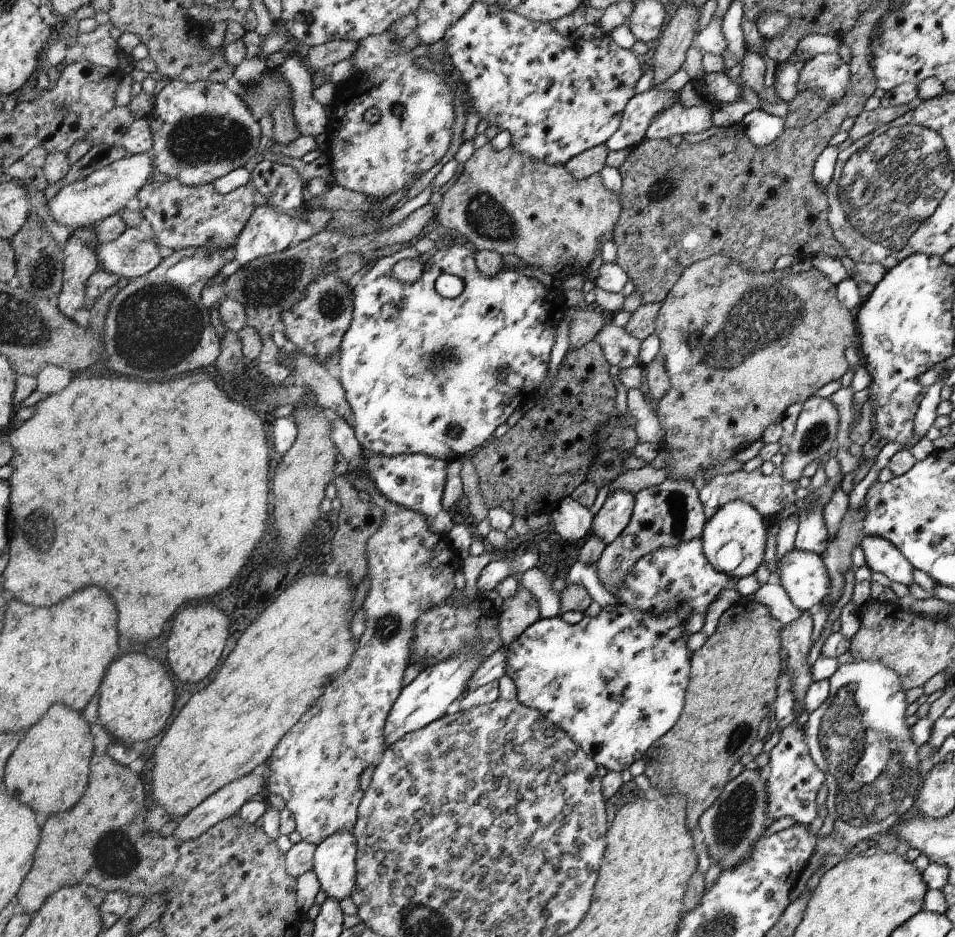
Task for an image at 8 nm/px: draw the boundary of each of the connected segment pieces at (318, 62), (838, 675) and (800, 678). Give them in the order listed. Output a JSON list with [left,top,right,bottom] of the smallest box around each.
[[306,39,357,72],[792,661,924,900],[781,611,812,711]]

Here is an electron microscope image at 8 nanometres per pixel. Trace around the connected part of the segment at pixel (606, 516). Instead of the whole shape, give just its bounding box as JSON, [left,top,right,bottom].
[591,491,636,545]

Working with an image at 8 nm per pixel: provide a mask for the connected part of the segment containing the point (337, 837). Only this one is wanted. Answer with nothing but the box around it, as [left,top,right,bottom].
[312,831,357,902]

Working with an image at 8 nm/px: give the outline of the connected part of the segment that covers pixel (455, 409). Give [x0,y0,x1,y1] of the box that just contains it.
[339,245,569,462]

